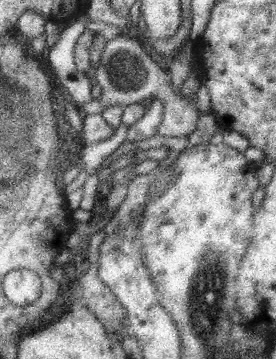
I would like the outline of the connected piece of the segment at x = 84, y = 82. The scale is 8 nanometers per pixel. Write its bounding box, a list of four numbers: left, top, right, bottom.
[44,16,92,107]

